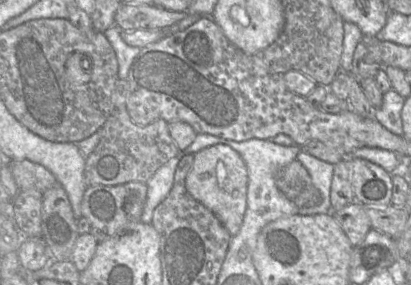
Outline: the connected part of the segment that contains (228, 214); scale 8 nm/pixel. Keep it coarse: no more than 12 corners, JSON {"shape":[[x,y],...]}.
{"shape":[[235,150],[195,153],[185,187],[231,236],[247,208],[248,171]]}

